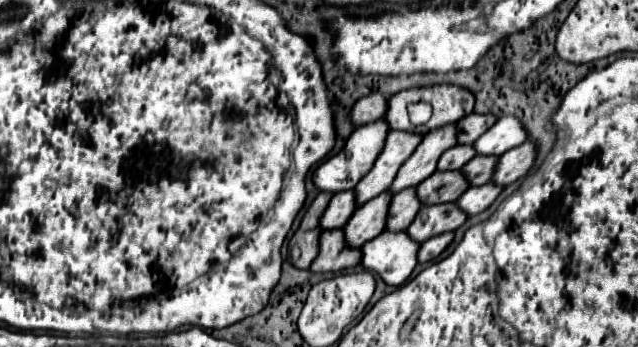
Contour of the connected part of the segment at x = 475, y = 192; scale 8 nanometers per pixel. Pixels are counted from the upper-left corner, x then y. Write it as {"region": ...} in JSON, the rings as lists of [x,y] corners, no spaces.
{"region":[[[487,183],[483,187],[469,187],[459,199],[457,205],[467,213],[467,215],[477,215],[481,211],[485,211],[503,191],[503,187],[495,185],[495,183]]]}

